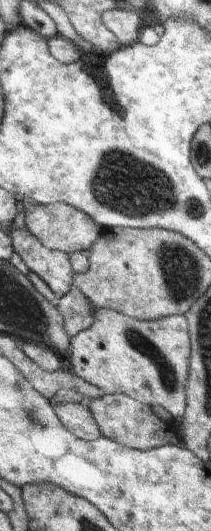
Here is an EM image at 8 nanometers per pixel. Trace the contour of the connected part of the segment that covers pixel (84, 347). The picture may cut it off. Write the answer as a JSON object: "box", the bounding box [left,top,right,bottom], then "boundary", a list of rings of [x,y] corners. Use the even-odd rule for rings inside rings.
{"box":[66,308,191,434],"boundary":[[[99,308],[94,309],[94,318],[95,322],[92,323],[90,328],[80,331],[71,338],[71,356],[68,357],[66,366],[68,366],[77,377],[89,382],[93,387],[100,388],[100,390],[104,391],[106,395],[122,393],[128,395],[134,400],[137,400],[138,402],[141,402],[143,405],[165,408],[173,416],[173,424],[176,426],[178,434],[180,434],[181,427],[177,424],[177,420],[184,414],[187,405],[187,392],[185,391],[185,388],[188,380],[189,356],[191,355],[189,324],[184,318],[184,315],[172,315],[162,319],[156,319],[155,321],[139,321],[112,309]]]}

